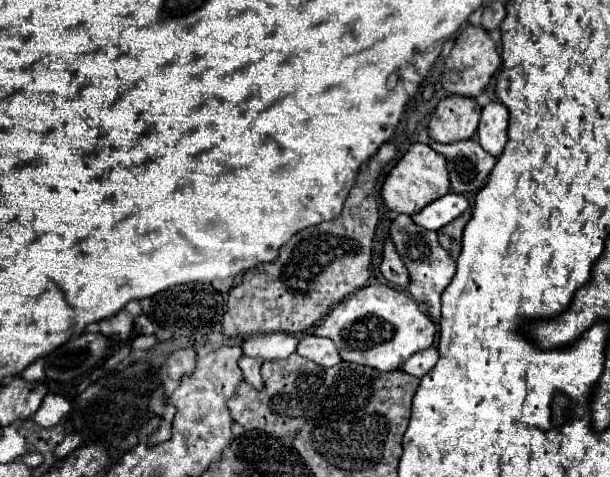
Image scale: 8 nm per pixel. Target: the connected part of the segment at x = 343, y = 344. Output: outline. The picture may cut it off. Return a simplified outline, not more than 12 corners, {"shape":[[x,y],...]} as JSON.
{"shape":[[383,283],[337,303],[313,331],[343,361],[399,369],[437,327]]}

